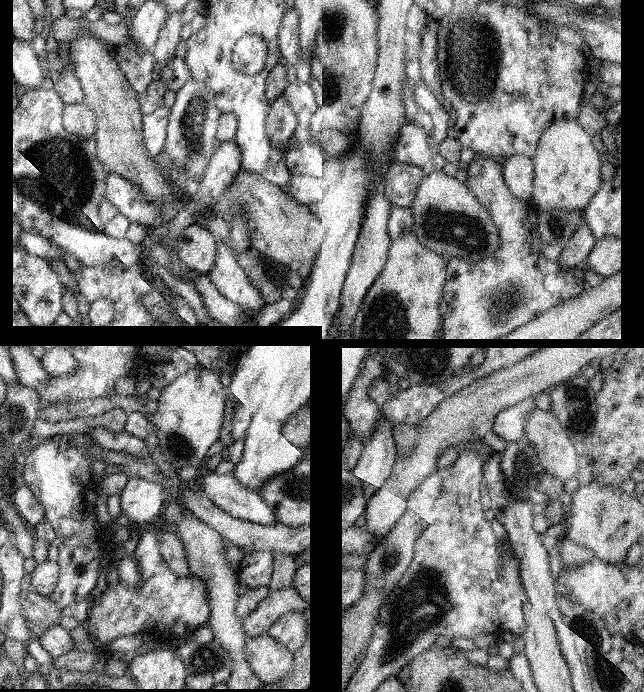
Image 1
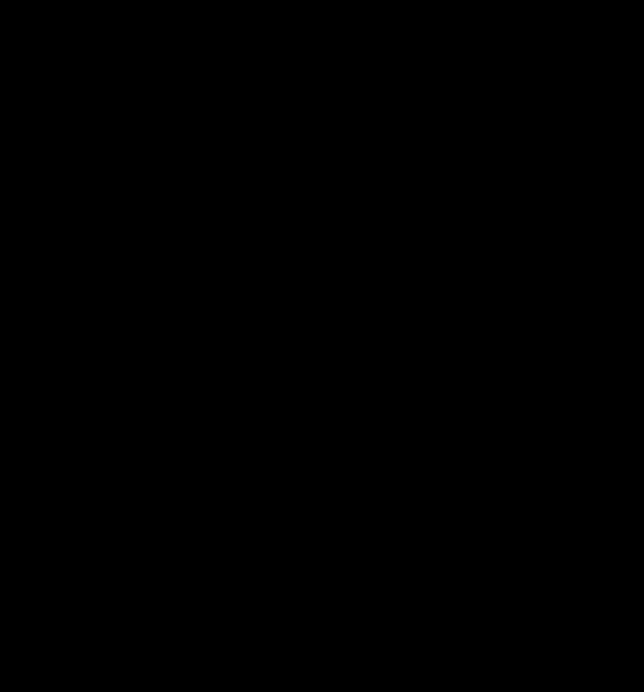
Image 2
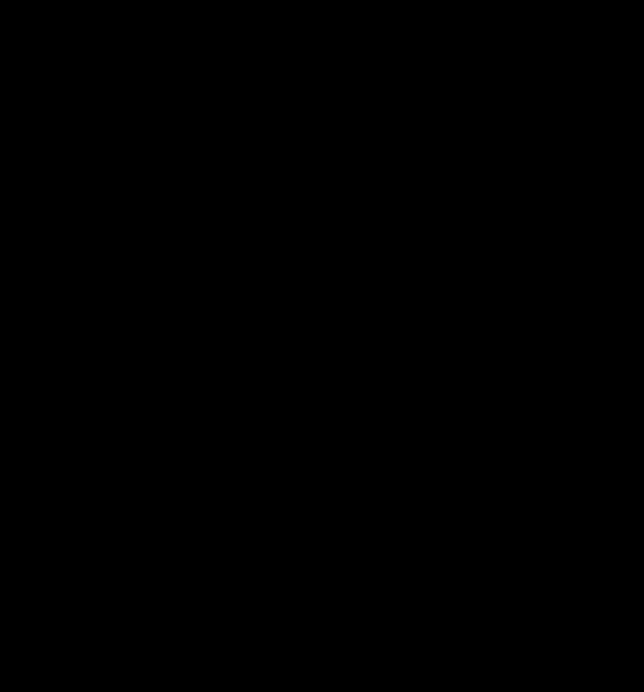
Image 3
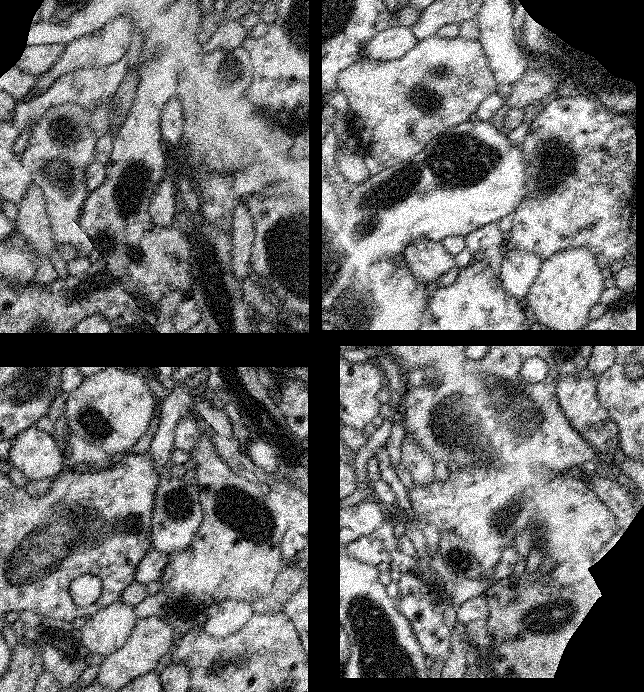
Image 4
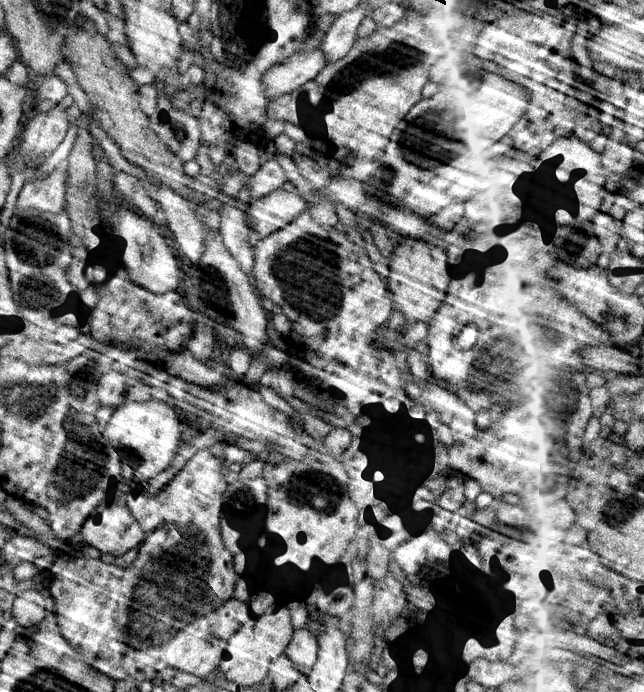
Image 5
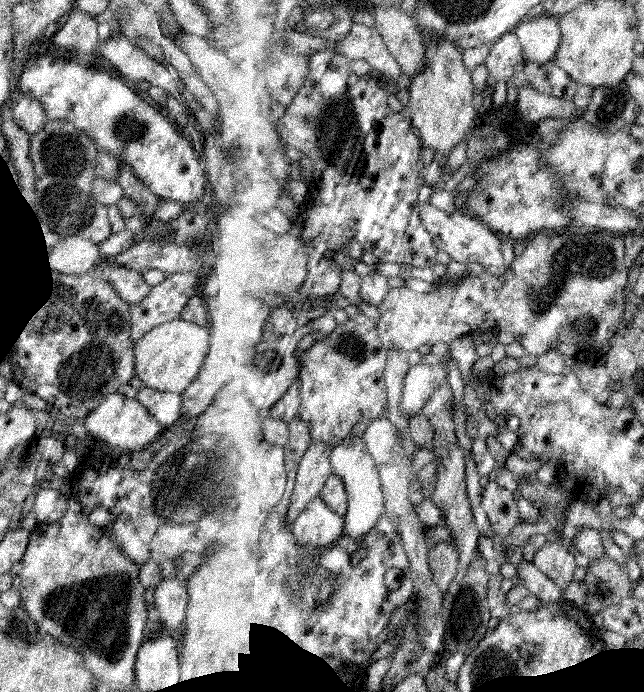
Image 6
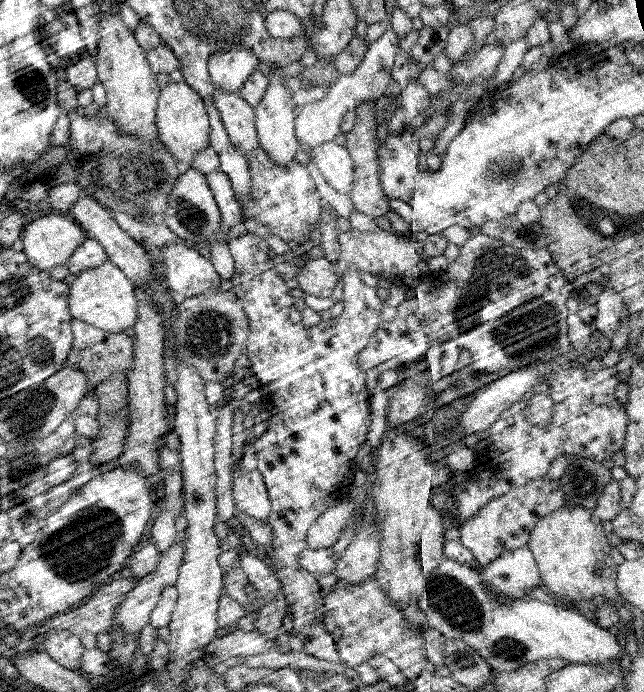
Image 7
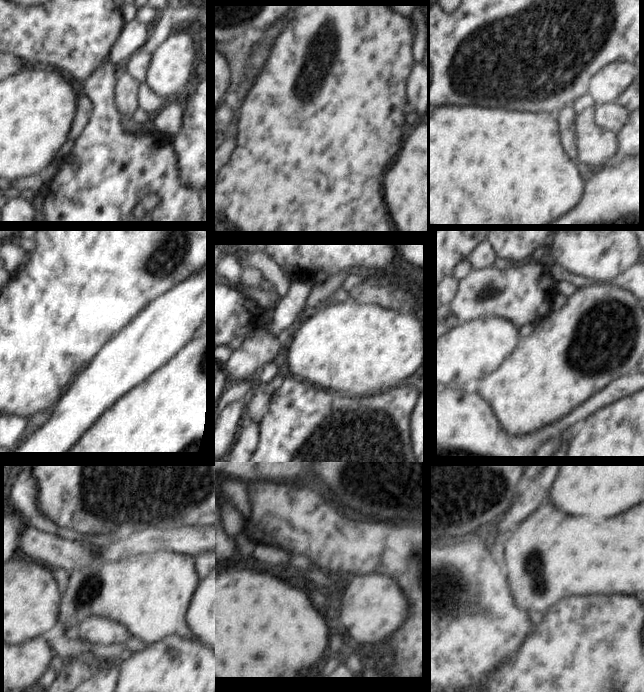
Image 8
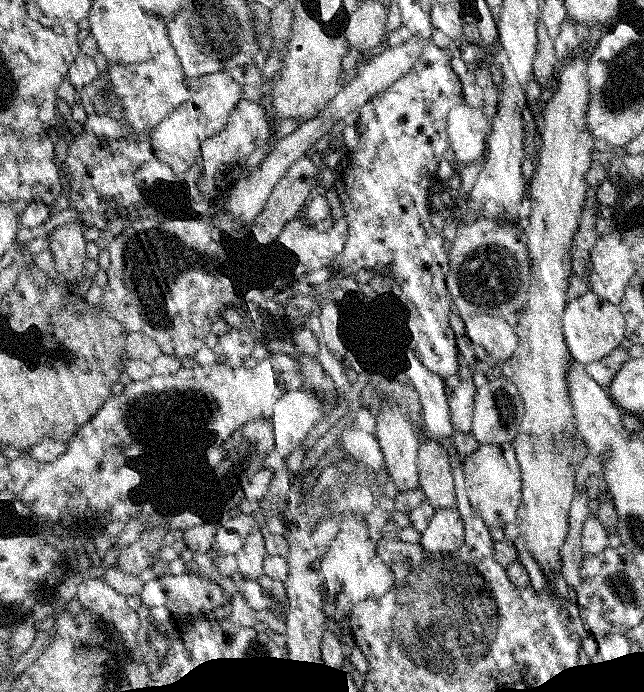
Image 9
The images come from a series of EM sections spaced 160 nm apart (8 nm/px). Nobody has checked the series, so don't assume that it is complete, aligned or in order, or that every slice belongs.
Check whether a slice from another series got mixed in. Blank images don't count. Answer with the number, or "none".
8

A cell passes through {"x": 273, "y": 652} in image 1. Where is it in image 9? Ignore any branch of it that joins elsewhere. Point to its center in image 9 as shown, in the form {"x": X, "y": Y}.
{"x": 491, "y": 474}

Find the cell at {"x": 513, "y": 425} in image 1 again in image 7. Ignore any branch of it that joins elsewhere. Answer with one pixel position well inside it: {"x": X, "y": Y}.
{"x": 335, "y": 163}

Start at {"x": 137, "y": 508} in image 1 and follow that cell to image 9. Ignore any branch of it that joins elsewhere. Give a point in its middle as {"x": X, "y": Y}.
{"x": 639, "y": 386}

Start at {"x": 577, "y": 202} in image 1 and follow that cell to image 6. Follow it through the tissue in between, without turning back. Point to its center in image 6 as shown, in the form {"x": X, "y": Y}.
{"x": 598, "y": 38}

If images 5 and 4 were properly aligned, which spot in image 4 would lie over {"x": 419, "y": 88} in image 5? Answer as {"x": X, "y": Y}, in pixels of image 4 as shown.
{"x": 466, "y": 112}

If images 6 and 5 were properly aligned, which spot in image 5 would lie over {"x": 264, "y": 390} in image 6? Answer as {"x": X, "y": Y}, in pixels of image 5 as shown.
{"x": 230, "y": 538}

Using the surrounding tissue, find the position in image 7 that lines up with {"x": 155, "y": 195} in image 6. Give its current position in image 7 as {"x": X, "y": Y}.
{"x": 118, "y": 462}

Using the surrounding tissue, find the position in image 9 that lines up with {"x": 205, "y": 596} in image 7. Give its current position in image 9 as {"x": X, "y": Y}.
{"x": 509, "y": 16}

